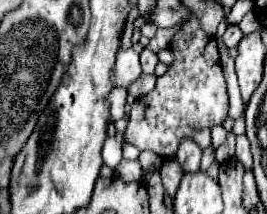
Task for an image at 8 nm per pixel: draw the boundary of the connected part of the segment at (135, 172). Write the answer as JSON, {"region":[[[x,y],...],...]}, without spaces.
{"region":[[[123,159],[123,161],[117,165],[115,173],[121,175],[123,181],[137,181],[137,179],[141,179],[141,165],[139,165],[137,161],[127,161],[127,159]]]}

